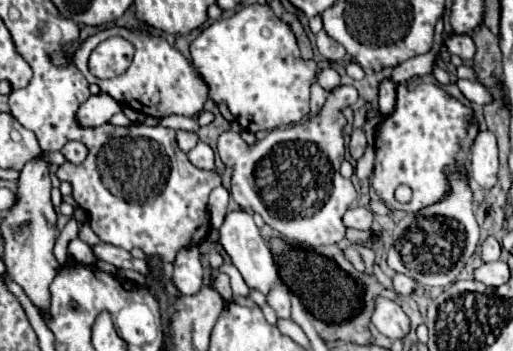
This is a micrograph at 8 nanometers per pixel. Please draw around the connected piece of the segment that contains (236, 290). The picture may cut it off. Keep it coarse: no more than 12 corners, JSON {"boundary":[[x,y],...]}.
{"boundary":[[225,263],[218,268],[230,277],[234,295],[249,295],[249,287],[236,267]]}

